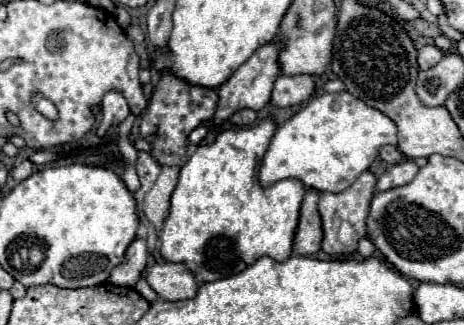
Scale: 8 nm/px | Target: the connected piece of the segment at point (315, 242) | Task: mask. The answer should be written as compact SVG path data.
M308 190L302 208L300 208L300 220L294 236L294 252L300 256L312 256L320 250L322 240L322 222L318 214L318 192Z

